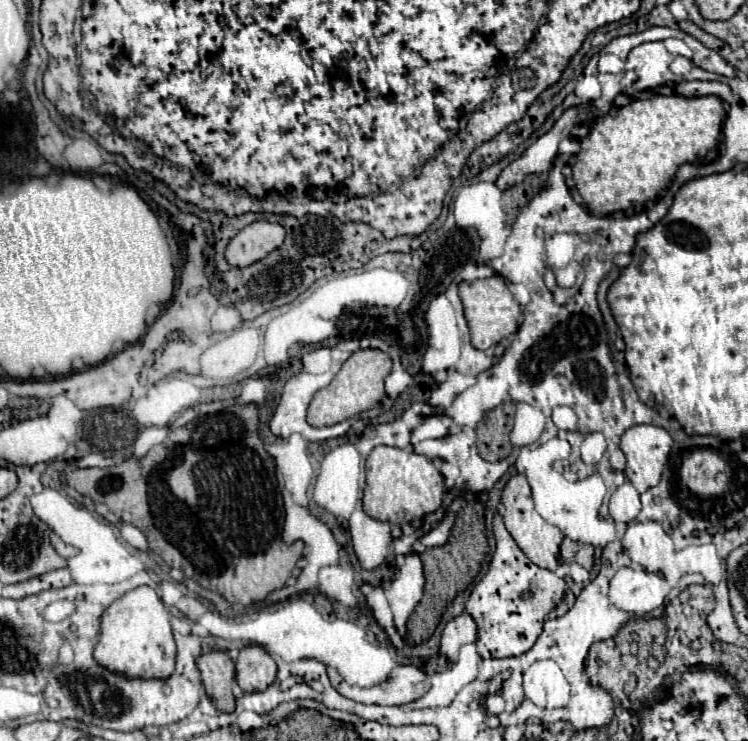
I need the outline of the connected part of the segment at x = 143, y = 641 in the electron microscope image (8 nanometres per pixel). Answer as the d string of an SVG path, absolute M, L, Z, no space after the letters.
M139 586L115 600L103 614L101 640L95 648L95 660L131 678L167 678L175 668L175 642L171 634L171 612L149 586Z

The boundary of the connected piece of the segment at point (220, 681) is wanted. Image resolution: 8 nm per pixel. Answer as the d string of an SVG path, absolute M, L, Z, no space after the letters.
M209 650L197 656L197 668L203 678L203 686L217 710L231 712L235 708L235 696L231 692L235 682L235 664L225 650Z

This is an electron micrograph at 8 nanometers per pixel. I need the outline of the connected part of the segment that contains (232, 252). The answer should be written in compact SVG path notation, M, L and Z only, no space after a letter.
M257 220L245 226L227 246L225 258L233 266L249 266L277 250L285 240L285 228L279 222Z

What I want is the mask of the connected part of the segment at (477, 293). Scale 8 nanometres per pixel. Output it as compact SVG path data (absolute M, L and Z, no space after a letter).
M501 276L473 280L473 282L461 282L459 296L465 306L465 318L467 318L467 324L471 330L471 344L477 350L487 350L487 348L499 344L503 338L509 338L513 332L517 332L521 310Z

